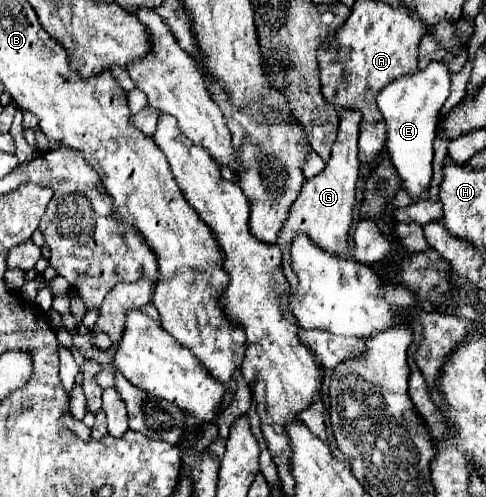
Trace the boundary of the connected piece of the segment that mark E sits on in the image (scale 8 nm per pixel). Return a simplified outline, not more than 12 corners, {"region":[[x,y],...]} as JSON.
{"region":[[429,64],[377,96],[387,158],[417,198],[433,178],[449,70]]}

